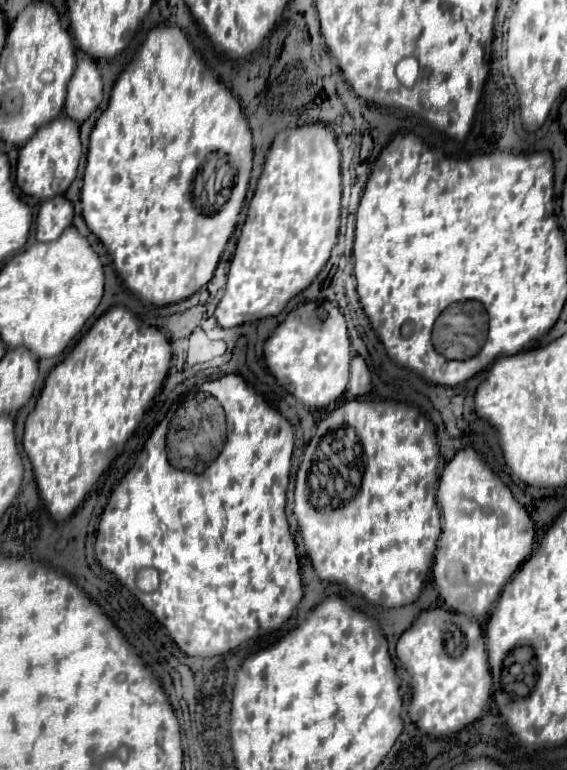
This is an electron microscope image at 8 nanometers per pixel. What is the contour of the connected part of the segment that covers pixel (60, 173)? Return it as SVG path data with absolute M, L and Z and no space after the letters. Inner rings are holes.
M58 118L52 120L52 124L46 124L20 148L18 152L18 166L16 166L16 184L18 188L28 194L38 198L40 202L50 200L54 196L62 196L68 186L74 182L80 156L82 156L82 144L80 144L80 124L68 118Z

